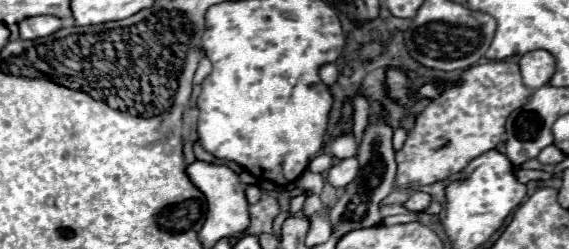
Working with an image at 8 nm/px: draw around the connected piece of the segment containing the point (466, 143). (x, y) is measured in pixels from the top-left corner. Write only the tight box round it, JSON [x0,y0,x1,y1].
[397,62,531,190]

